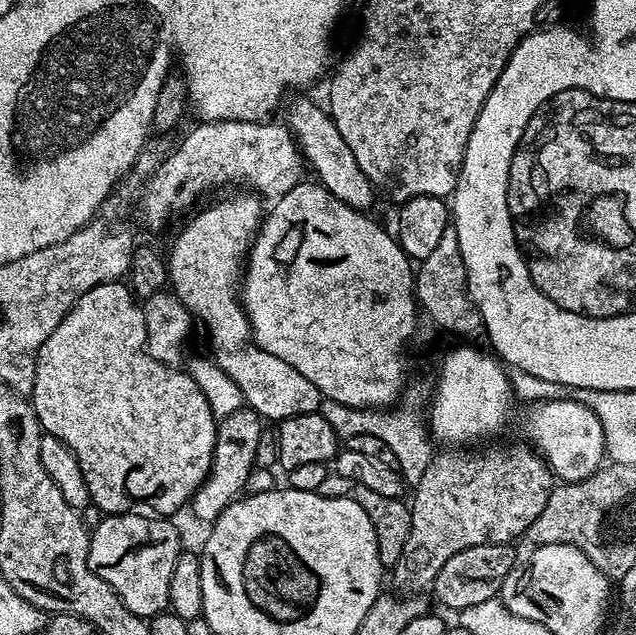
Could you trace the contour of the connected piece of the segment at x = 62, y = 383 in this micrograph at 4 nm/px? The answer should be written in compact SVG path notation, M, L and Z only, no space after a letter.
M124 281L104 282L91 288L91 292L84 294L69 309L68 316L55 328L55 332L51 332L51 336L47 336L43 348L37 350L37 367L35 368L35 384L31 403L44 433L63 440L63 444L67 444L67 448L71 448L71 452L75 452L75 460L79 460L79 468L83 468L83 480L87 480L89 501L101 509L102 515L127 514L138 508L144 508L157 516L173 516L173 513L184 502L186 505L192 499L195 491L209 477L217 440L218 419L213 417L207 396L203 396L203 392L199 392L199 384L195 384L195 380L189 373L177 366L168 366L155 360L146 350L145 311L142 303L138 301L132 289Z

